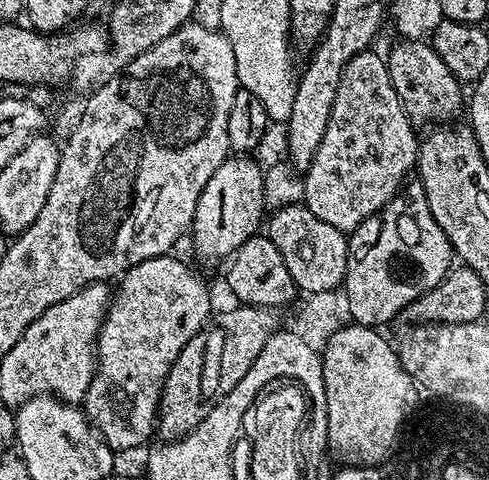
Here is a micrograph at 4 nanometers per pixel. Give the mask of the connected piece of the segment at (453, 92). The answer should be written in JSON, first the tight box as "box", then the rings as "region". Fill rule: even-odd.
{"box":[385,38,464,129],"region":[[[404,38],[391,52],[386,52],[385,58],[389,69],[389,81],[393,81],[393,89],[399,100],[402,101],[409,121],[416,128],[423,129],[428,125],[446,124],[448,121],[454,120],[451,118],[462,107],[464,110],[464,88],[461,86],[459,78],[453,73],[449,73],[445,61],[441,61],[441,57],[437,57],[430,42]]]}

